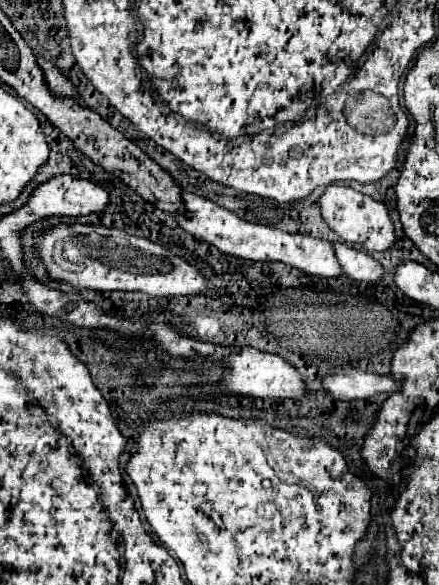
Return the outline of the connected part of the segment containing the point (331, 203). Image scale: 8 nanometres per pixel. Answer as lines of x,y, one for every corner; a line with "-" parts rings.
330,184
326,188
326,192
320,196
320,214
324,218
324,222
348,244
360,244
368,250
388,250
394,246
394,226
392,220
388,216
388,210
382,202
360,194
356,190
352,190
350,186
342,186
342,184

